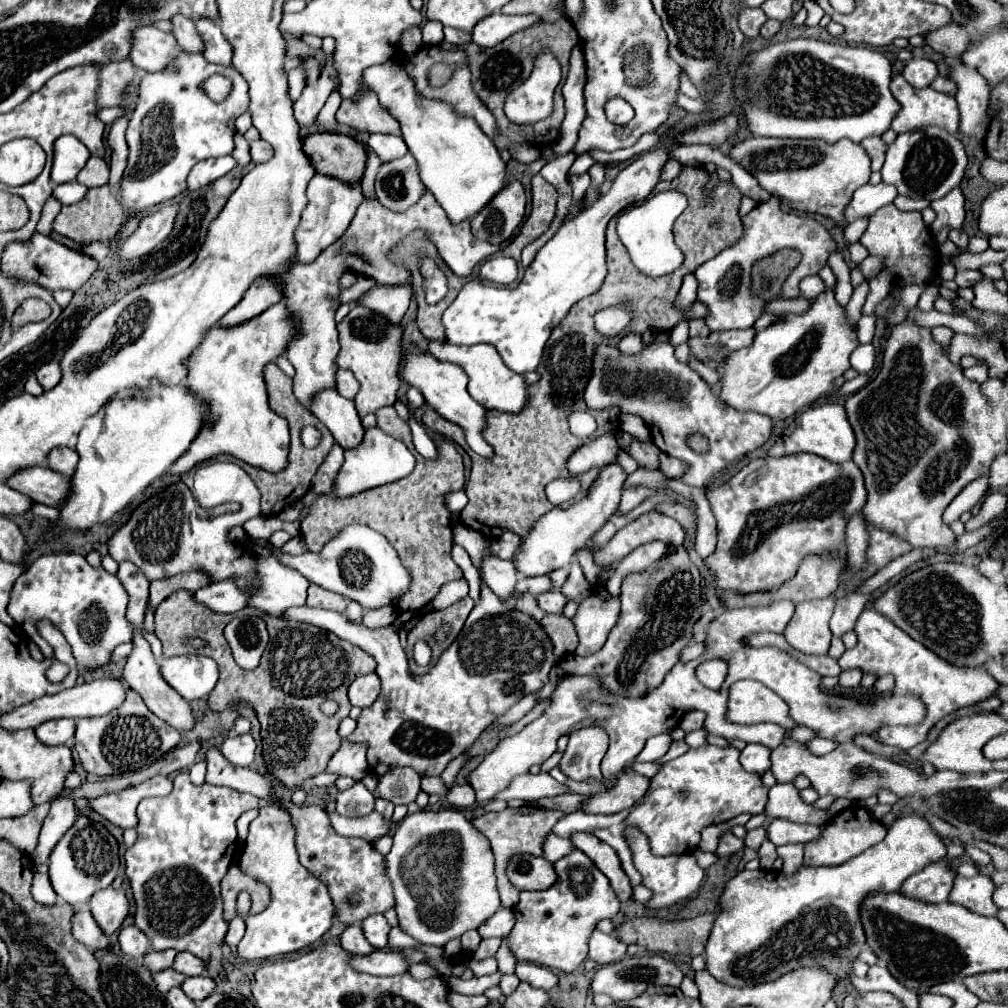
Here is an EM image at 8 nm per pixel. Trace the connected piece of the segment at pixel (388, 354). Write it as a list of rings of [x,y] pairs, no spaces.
[[[354,307],[340,323],[340,353],[336,357],[338,367],[344,367],[354,373],[354,377],[360,383],[360,391],[354,399],[358,415],[364,417],[368,413],[374,413],[382,409],[384,405],[394,405],[396,391],[400,385],[398,369],[400,369],[400,339],[402,339],[402,327],[396,327],[388,323],[386,317],[380,317],[378,313],[372,313],[364,307]]]

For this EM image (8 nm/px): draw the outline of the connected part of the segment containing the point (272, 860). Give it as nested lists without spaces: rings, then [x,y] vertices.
[[[262,807],[260,815],[250,823],[250,835],[242,849],[240,869],[246,875],[268,885],[272,895],[270,905],[260,915],[250,915],[251,898],[247,892],[243,891],[238,895],[239,916],[243,916],[246,921],[246,935],[238,943],[238,955],[242,959],[256,961],[300,951],[328,931],[334,913],[332,899],[326,885],[312,877],[308,869],[300,865],[298,853],[294,849],[294,829],[282,809]]]

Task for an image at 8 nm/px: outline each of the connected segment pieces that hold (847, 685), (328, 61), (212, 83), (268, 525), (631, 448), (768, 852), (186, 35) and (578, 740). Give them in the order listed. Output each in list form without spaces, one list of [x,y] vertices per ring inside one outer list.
[[[842,671],[838,685],[844,687],[844,689],[852,689],[852,687],[858,687],[860,679],[862,679],[860,671]]]
[[[290,33],[284,35],[284,41],[286,55],[290,59],[298,59],[300,67],[306,71],[306,87],[294,103],[294,117],[300,125],[312,125],[326,99],[340,85],[338,71],[334,67],[334,53],[326,55],[324,49],[314,49]]]
[[[216,73],[216,75],[208,77],[208,79],[202,83],[202,89],[204,89],[204,93],[206,93],[211,100],[222,102],[231,91],[231,81],[228,77]]]
[[[258,515],[258,517],[252,517],[250,521],[244,523],[244,531],[252,537],[252,539],[268,539],[274,531],[278,529],[284,529],[288,531],[292,537],[298,535],[298,527],[300,523],[294,521],[294,523],[288,523],[288,521],[282,521],[278,517],[264,517],[264,515]]]
[[[633,440],[631,444],[622,449],[624,453],[628,453],[632,459],[636,459],[636,463],[644,469],[655,470],[660,467],[660,455],[661,451],[656,447],[652,440],[648,442],[641,442]]]
[[[766,839],[758,849],[758,857],[761,867],[771,870],[774,861],[778,858],[776,846]]]
[[[177,14],[172,17],[171,22],[174,23],[172,34],[174,34],[174,37],[176,36],[178,45],[180,45],[184,51],[188,51],[188,53],[200,53],[200,51],[202,51],[202,49],[200,49],[202,41],[200,41],[200,35],[198,35],[198,31],[196,31],[196,27],[194,27],[194,21],[192,21],[190,17]]]
[[[582,727],[570,733],[568,747],[560,761],[560,769],[574,781],[590,777],[602,779],[600,761],[608,749],[608,733],[602,727]]]

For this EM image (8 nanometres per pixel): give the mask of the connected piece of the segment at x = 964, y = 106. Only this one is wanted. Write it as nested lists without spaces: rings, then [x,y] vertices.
[[[954,63],[948,67],[948,79],[956,85],[956,103],[960,109],[960,135],[984,137],[988,129],[986,107],[988,107],[988,83],[976,69]]]

